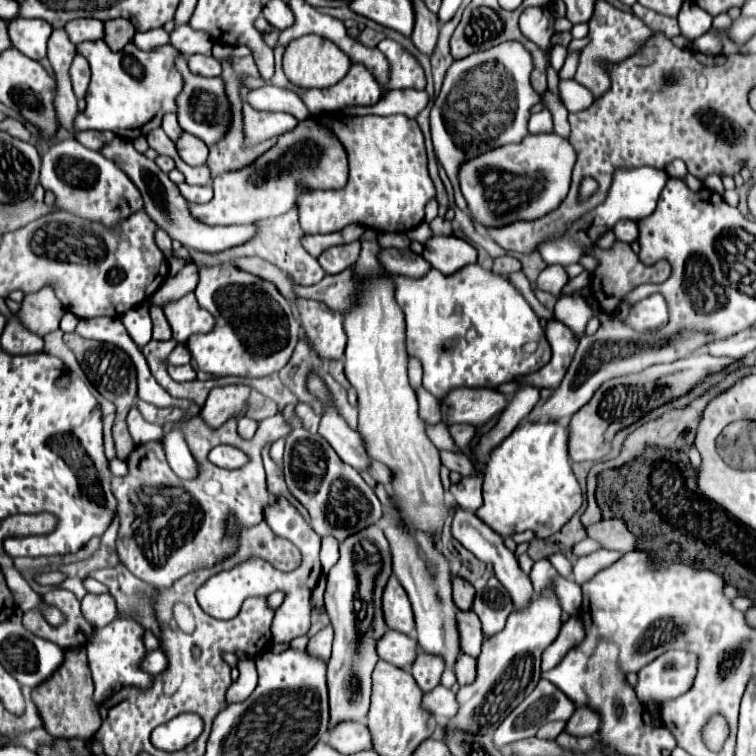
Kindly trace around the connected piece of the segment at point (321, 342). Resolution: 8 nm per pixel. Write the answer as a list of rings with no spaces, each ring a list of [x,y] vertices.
[[[297,299],[295,309],[309,345],[321,359],[337,361],[345,353],[347,335],[343,331],[343,317],[337,311],[311,299]]]

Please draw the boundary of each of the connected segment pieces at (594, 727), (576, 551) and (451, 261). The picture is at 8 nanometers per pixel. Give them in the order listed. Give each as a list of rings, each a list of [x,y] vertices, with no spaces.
[[[581,707],[581,709],[575,709],[573,717],[567,721],[565,725],[565,731],[573,737],[587,737],[587,735],[595,735],[599,731],[599,715],[589,709],[589,707]]]
[[[583,539],[583,541],[579,541],[579,543],[575,543],[573,545],[573,555],[577,555],[577,557],[581,557],[581,555],[587,555],[587,553],[593,553],[593,551],[597,551],[599,547],[597,547],[597,543],[593,543],[593,539]]]
[[[453,235],[431,237],[425,243],[425,249],[421,255],[433,269],[441,271],[443,275],[451,275],[453,271],[477,261],[475,247]]]

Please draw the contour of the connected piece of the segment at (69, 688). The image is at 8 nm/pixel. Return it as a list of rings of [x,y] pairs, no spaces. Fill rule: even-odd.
[[[81,647],[65,649],[63,665],[32,692],[32,700],[43,721],[43,729],[53,737],[81,737],[89,739],[101,725],[97,705],[93,703],[93,679],[89,675],[87,653],[81,653]]]

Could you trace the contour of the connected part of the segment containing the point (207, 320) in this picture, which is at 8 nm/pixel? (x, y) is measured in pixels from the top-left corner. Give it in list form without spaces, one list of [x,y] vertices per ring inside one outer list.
[[[193,293],[167,303],[163,307],[163,313],[173,331],[173,339],[179,343],[185,343],[185,339],[189,339],[193,333],[205,333],[213,327],[211,315],[199,307]]]

